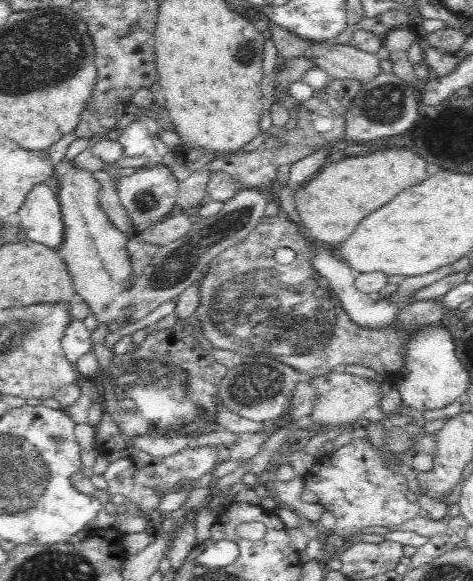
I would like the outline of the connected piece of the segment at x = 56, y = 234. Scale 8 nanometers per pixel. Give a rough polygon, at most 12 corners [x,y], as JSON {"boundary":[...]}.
{"boundary":[[48,183],[33,186],[18,216],[28,239],[59,250],[61,206]]}

